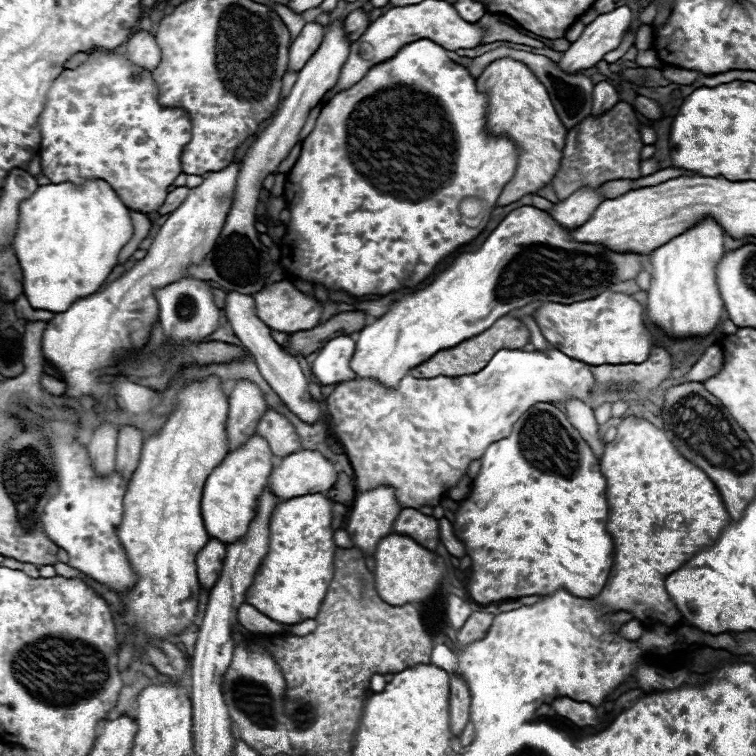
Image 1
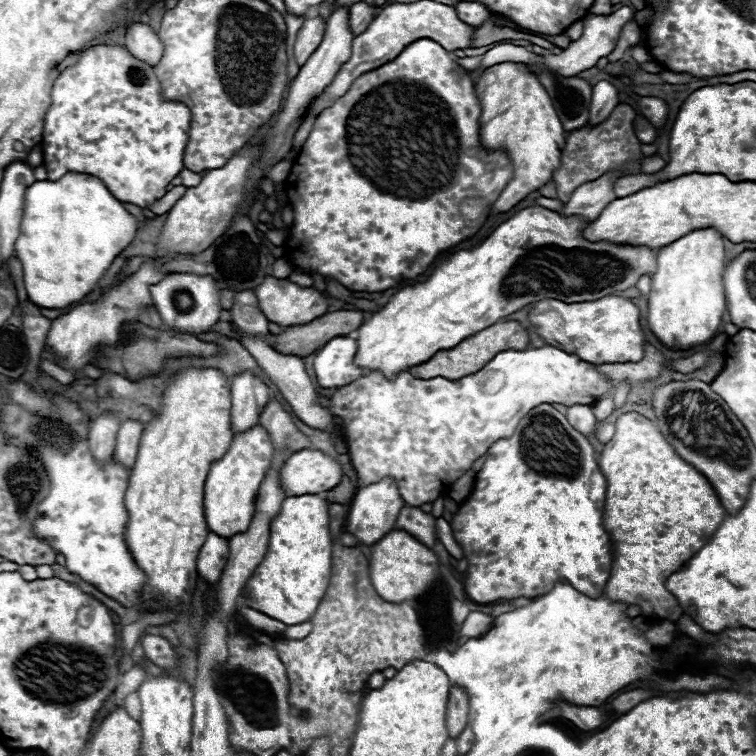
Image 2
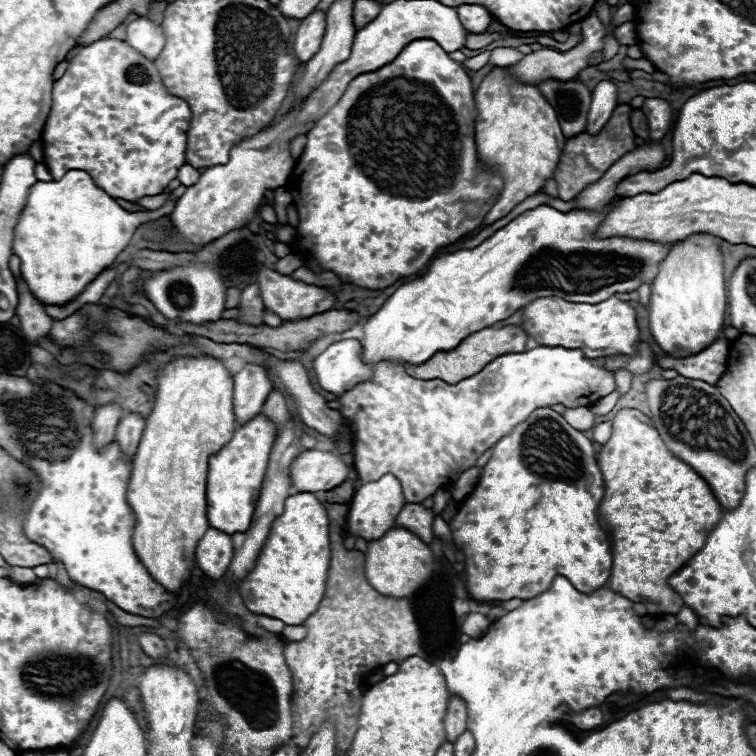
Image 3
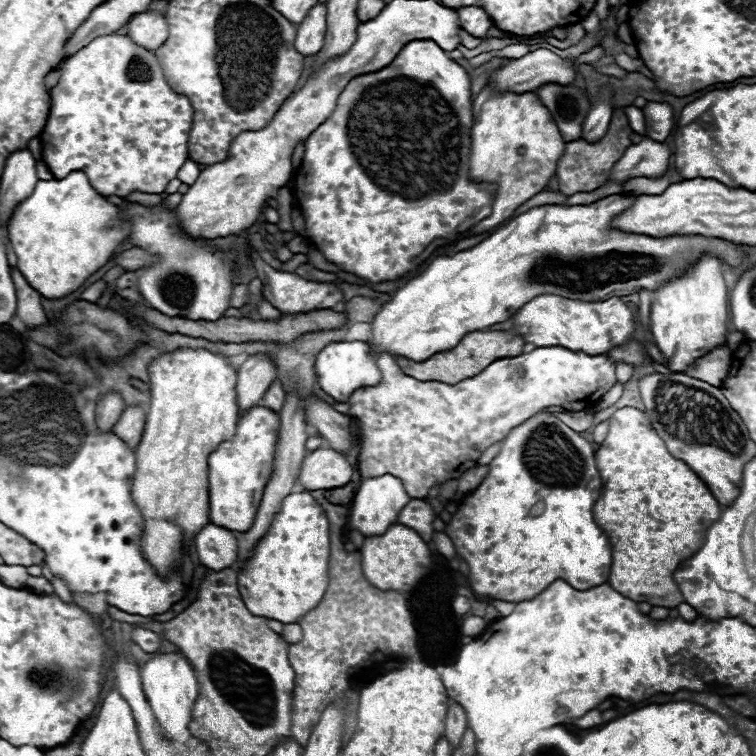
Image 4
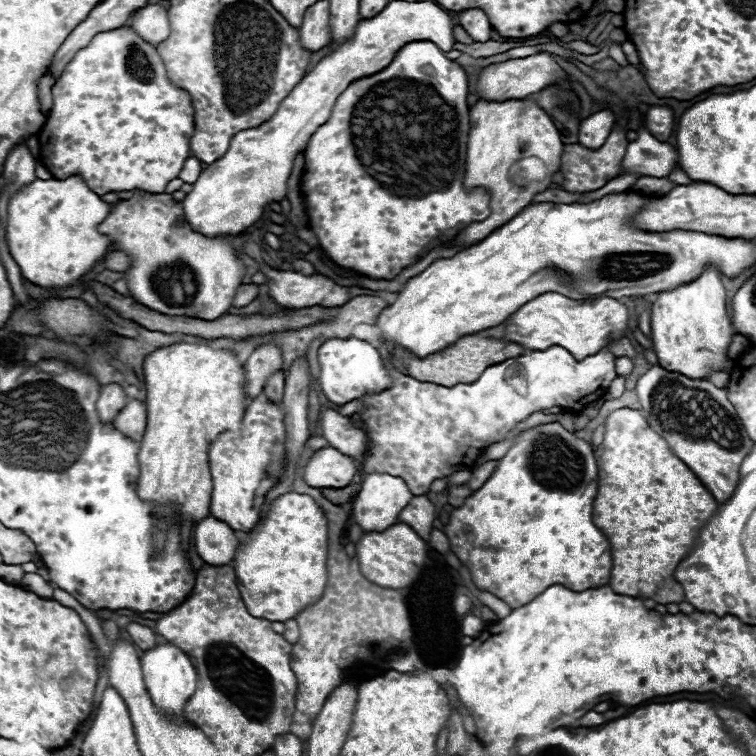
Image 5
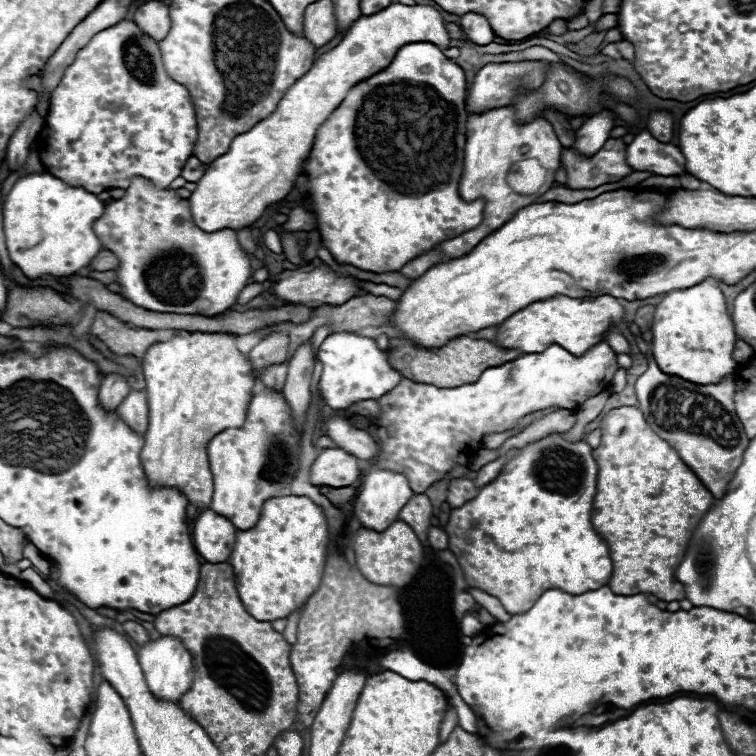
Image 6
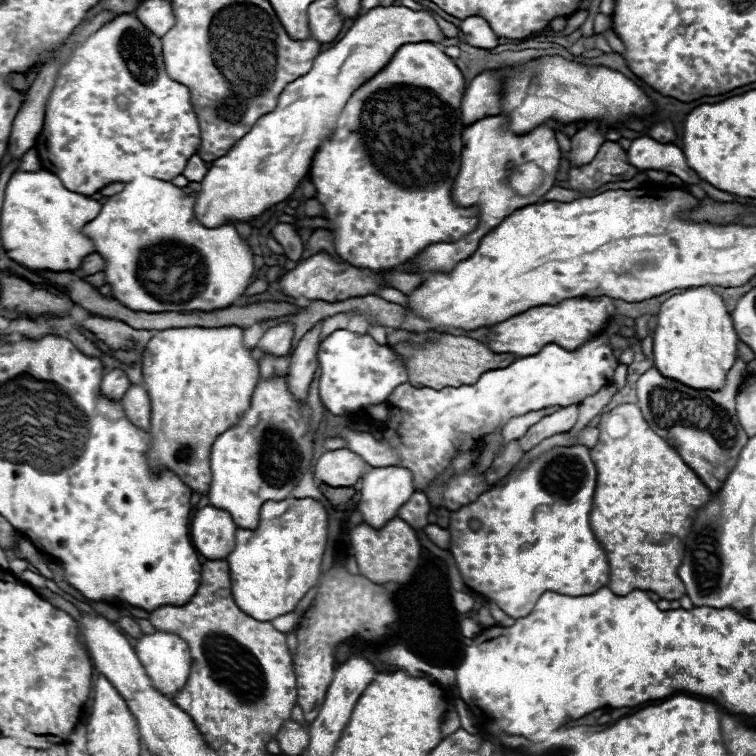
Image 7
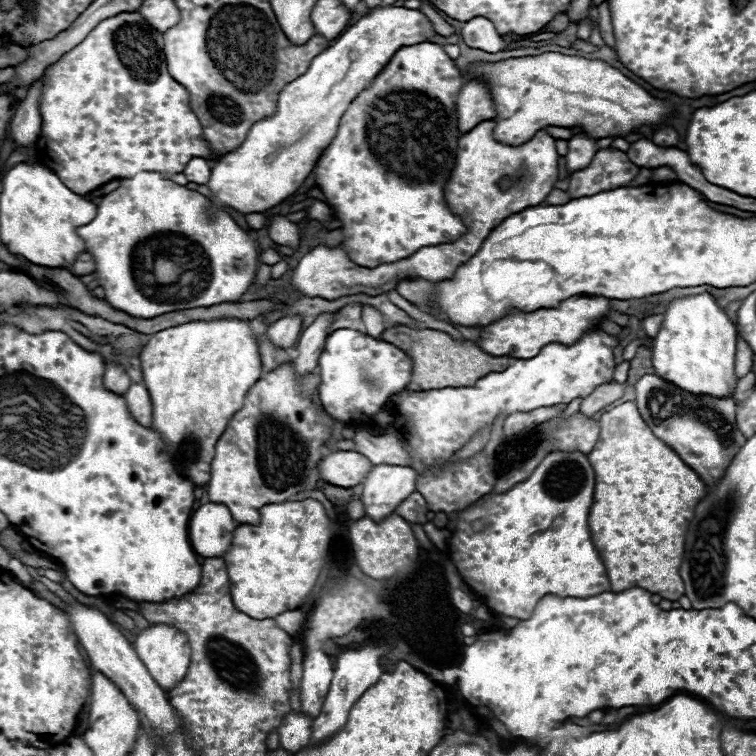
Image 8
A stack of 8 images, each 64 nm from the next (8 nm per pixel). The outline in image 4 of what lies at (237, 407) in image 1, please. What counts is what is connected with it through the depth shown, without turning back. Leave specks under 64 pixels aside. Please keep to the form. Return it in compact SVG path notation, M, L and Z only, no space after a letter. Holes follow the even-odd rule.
M256 354L242 364L236 382L236 402L240 408L240 416L244 416L248 408L258 406L258 402L264 398L266 390L274 382L274 378L276 378L276 366L274 360L270 360L268 356Z

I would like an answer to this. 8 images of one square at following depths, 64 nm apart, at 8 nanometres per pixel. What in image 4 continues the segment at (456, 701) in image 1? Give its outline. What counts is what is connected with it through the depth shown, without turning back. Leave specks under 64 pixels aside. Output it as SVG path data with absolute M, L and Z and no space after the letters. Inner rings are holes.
M452 702L446 716L446 740L456 748L462 740L462 734L466 732L466 712L458 702Z

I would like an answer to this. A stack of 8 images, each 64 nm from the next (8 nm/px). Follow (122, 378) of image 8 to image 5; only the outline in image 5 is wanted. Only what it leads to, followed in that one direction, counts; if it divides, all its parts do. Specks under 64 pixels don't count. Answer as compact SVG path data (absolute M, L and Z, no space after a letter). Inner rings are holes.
M108 384L102 388L100 398L96 402L96 412L100 416L100 420L104 420L104 424L114 422L116 420L116 412L120 412L120 408L124 408L126 404L126 394L118 384Z

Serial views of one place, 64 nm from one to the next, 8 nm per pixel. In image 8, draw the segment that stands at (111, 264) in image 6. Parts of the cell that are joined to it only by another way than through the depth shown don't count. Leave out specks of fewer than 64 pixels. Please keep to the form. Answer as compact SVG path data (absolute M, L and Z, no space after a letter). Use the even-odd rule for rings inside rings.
M80 254L78 260L68 268L70 272L76 272L76 276L86 276L86 274L92 274L96 270L96 262L92 260L90 254Z

